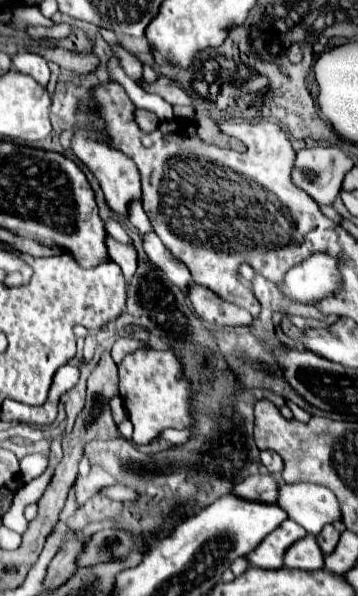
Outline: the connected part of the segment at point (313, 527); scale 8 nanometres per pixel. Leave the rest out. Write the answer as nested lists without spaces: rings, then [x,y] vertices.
[[[279,483],[279,497],[277,497],[275,503],[287,513],[289,519],[297,521],[311,535],[317,535],[323,529],[323,525],[341,519],[337,497],[329,489],[313,485],[313,483],[295,483],[295,485]]]

